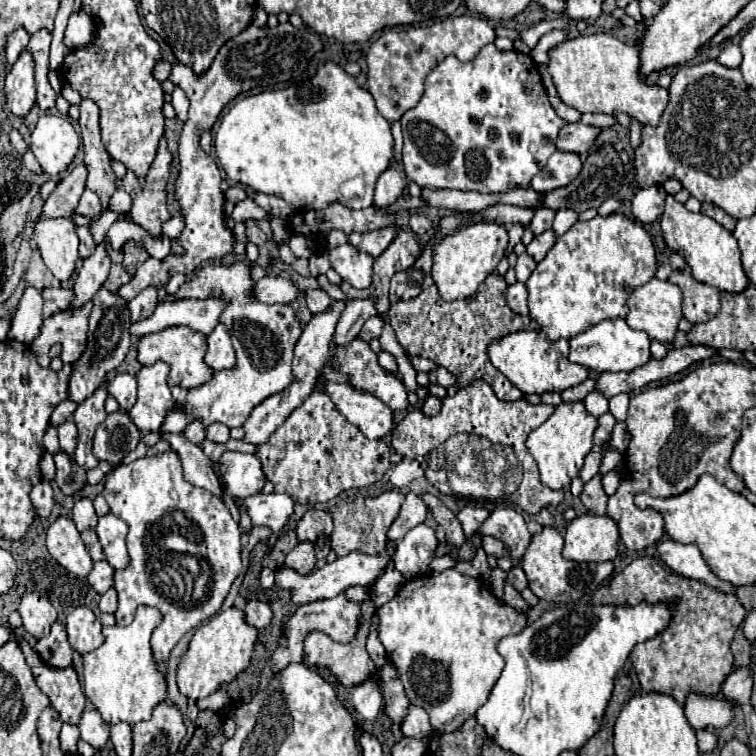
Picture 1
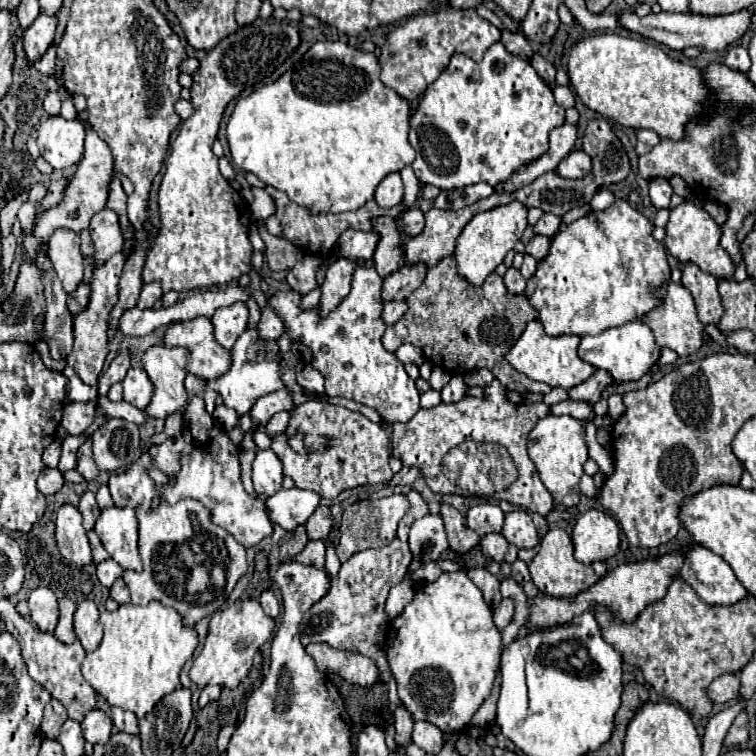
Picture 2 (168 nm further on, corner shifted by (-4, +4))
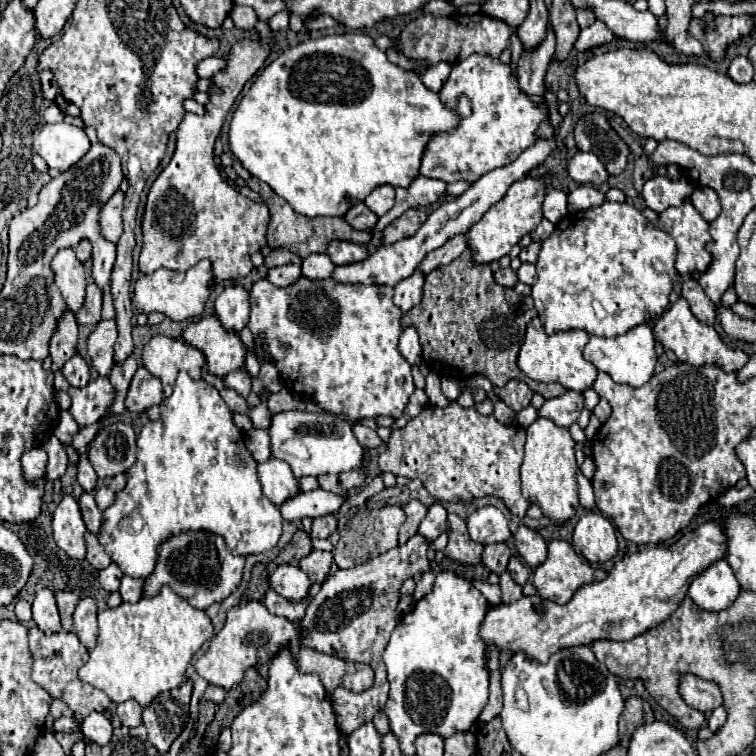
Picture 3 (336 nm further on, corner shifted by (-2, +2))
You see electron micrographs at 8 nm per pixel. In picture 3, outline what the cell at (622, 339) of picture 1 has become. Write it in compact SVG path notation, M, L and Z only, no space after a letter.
M639 324L639 326L627 330L621 336L613 336L613 338L591 336L589 344L583 350L583 356L591 364L595 364L597 370L607 372L615 382L627 384L627 386L633 386L633 388L639 388L639 386L647 384L651 380L651 376L655 372L655 364L657 364L653 330L651 330L649 324Z

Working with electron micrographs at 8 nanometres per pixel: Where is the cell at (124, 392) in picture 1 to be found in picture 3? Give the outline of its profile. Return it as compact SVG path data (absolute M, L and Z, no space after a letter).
M143 366L135 372L127 398L125 398L125 408L129 412L145 412L149 406L161 404L165 398L161 380L151 376Z

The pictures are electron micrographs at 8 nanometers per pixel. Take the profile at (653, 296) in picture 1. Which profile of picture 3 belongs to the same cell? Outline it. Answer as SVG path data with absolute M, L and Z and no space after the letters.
M679 298L669 312L663 312L659 322L655 324L653 332L655 336L661 340L661 344L667 348L667 350L673 350L679 358L679 362L685 362L685 364L693 364L693 366L703 366L703 364L719 364L719 368L723 368L725 372L739 372L747 360L751 358L749 354L745 354L743 350L739 348L731 348L727 346L721 336L717 334L715 328L711 328L711 336L707 336L707 330L709 326L707 324L701 324L692 312L687 310L687 302L685 298Z

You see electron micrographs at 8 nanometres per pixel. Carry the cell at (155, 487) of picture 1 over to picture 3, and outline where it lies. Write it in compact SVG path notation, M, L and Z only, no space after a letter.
M181 532L177 536L171 536L165 544L161 544L159 556L157 556L157 566L155 566L153 574L149 578L145 578L145 596L155 596L161 590L163 584L169 584L179 596L185 596L185 600L189 600L195 608L205 610L213 602L223 602L239 586L243 566L245 566L245 558L233 556L227 550L225 542L217 534L211 534L211 532Z

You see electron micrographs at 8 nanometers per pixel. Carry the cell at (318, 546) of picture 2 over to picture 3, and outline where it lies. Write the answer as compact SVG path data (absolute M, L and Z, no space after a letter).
M313 550L309 556L305 556L299 562L299 568L309 576L311 582L325 582L329 576L329 568L333 564L331 552L323 550Z

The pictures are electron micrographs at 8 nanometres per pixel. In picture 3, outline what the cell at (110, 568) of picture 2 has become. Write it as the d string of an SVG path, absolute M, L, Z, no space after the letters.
M111 562L105 570L99 572L99 582L101 582L101 586L103 586L107 592L119 590L121 578L123 578L123 572L121 572L121 568L119 568L115 562Z

